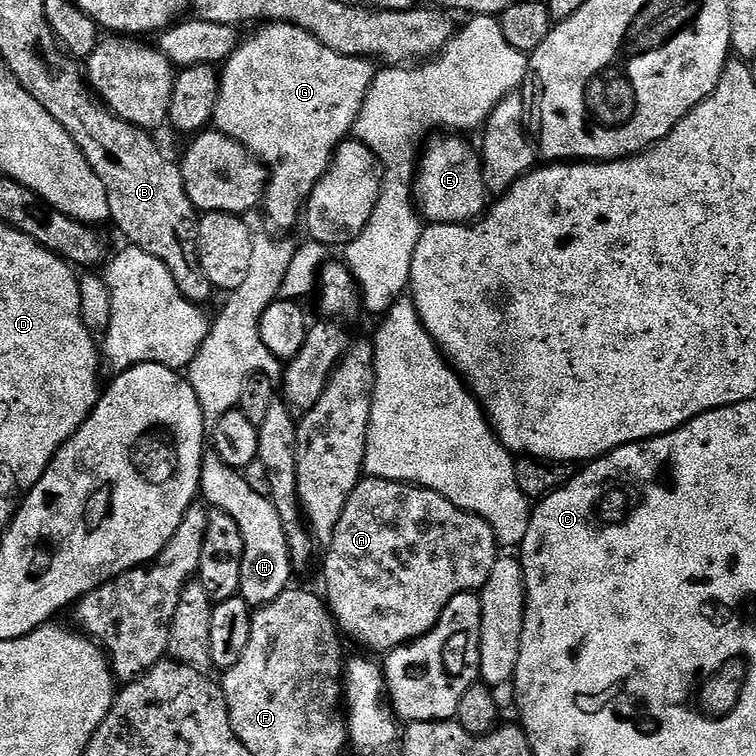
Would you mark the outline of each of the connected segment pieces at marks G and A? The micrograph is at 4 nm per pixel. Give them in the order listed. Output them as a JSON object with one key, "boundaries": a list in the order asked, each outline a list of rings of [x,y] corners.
{"boundaries":[[[[265,23],[263,26],[257,27],[253,32],[256,33],[254,33],[245,44],[243,41],[243,43],[236,47],[223,65],[222,87],[220,96],[216,99],[214,124],[219,131],[224,132],[230,138],[234,138],[240,144],[244,144],[246,150],[250,150],[253,156],[264,165],[267,176],[266,191],[262,201],[262,212],[266,217],[267,227],[280,233],[286,231],[287,228],[294,227],[296,220],[298,224],[298,217],[305,207],[308,196],[314,190],[314,186],[317,182],[324,177],[326,170],[336,157],[336,147],[344,140],[349,139],[352,127],[356,124],[356,118],[360,113],[364,95],[368,92],[369,86],[372,85],[372,79],[376,77],[378,68],[373,61],[363,56],[343,56],[334,50],[330,50],[326,46],[322,46],[322,42],[318,42],[318,38],[314,38],[306,30],[302,30],[293,24]]],[[[368,476],[361,478],[358,486],[350,494],[346,506],[342,510],[342,518],[338,518],[338,526],[334,526],[334,534],[328,539],[324,552],[324,592],[328,611],[332,614],[332,619],[336,621],[337,628],[345,637],[357,640],[369,653],[380,652],[387,654],[401,648],[404,644],[409,644],[411,640],[417,640],[420,636],[425,636],[428,631],[438,622],[442,610],[459,592],[476,592],[483,588],[486,578],[490,578],[490,570],[494,562],[498,559],[498,545],[494,530],[482,518],[454,506],[442,494],[438,494],[429,488],[417,488],[414,484],[399,484],[393,480],[383,480]]]]}

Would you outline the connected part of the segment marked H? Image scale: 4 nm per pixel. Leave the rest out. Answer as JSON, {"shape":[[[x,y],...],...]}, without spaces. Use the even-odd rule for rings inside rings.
{"shape":[[[215,454],[205,455],[200,467],[200,491],[205,505],[230,514],[234,522],[238,522],[238,530],[242,530],[242,578],[240,591],[242,599],[252,609],[264,608],[274,598],[289,591],[294,575],[292,559],[288,553],[288,535],[282,526],[282,518],[278,518],[278,510],[274,510],[271,500],[263,491],[252,488],[245,473],[239,468],[226,466],[222,458]]]}

